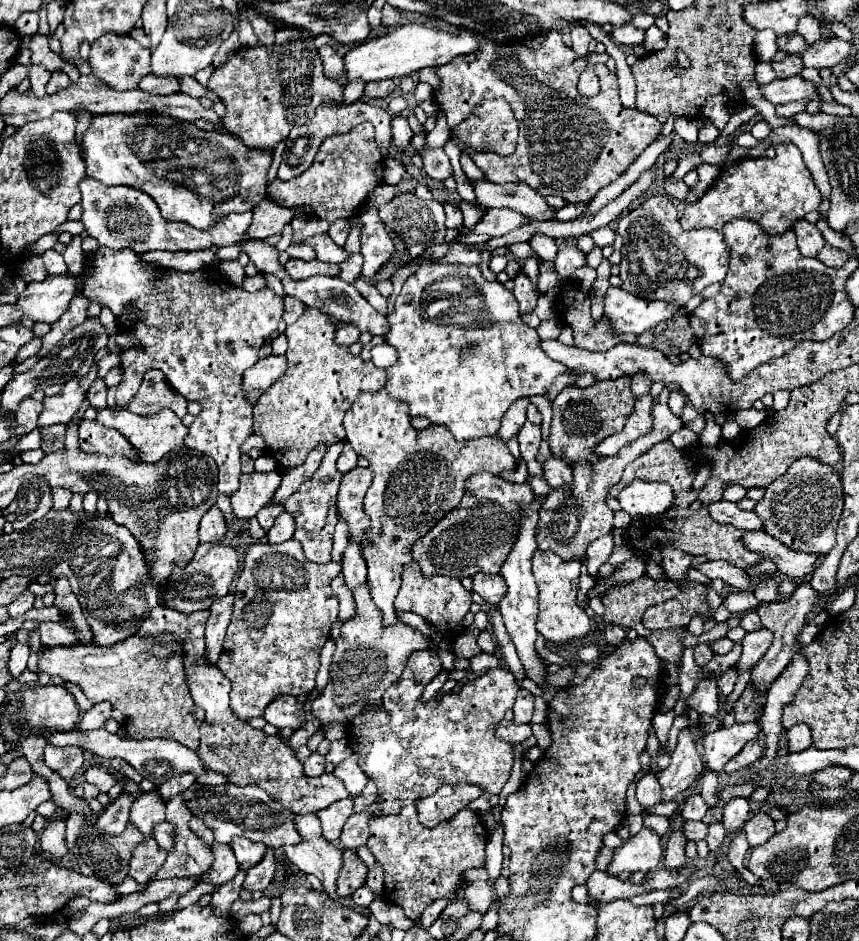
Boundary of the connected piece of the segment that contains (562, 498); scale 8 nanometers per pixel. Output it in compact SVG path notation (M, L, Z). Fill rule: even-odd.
M667 387L661 391L661 395L653 401L653 431L631 445L625 445L617 455L601 459L595 467L589 463L577 463L573 469L573 487L561 487L553 489L541 509L539 509L539 523L537 523L537 543L539 551L555 551L561 559L585 559L587 545L603 535L609 535L613 531L613 511L607 507L605 499L609 495L609 489L619 483L623 469L627 463L635 461L643 451L653 447L659 441L667 441L675 431L683 427L683 421L675 417L667 407Z

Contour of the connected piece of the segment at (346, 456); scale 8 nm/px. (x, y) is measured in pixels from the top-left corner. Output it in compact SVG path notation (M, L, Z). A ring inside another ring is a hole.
M345 441L345 447L343 447L343 451L341 451L341 455L339 455L339 459L337 459L337 469L341 471L341 473L347 473L347 471L351 471L351 469L355 469L357 467L357 453L351 449L351 445Z

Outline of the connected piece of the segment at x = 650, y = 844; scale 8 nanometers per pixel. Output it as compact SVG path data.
M641 829L637 835L627 839L621 847L613 849L613 859L607 865L609 875L621 873L649 873L661 861L661 837L651 829Z

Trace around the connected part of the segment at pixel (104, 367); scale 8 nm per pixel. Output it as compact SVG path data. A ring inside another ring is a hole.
M107 353L98 363L98 378L104 379L109 369L120 365L120 356L114 353Z

